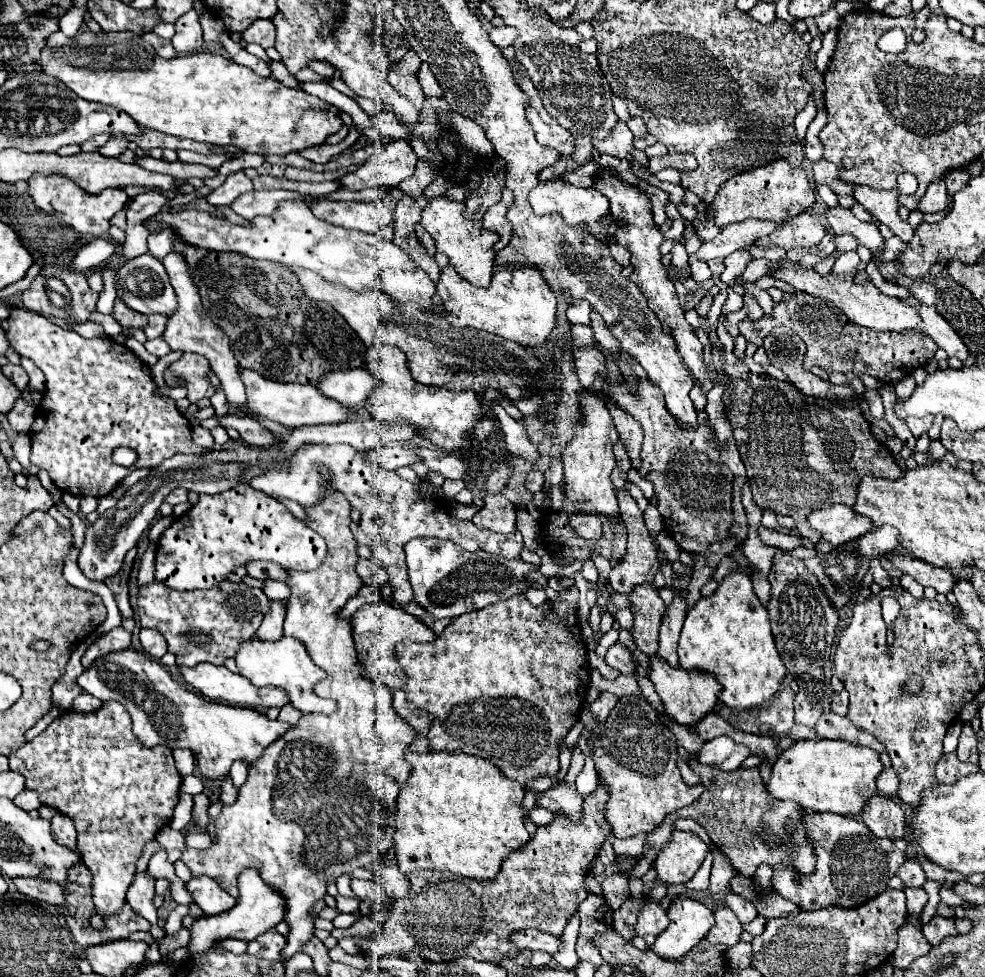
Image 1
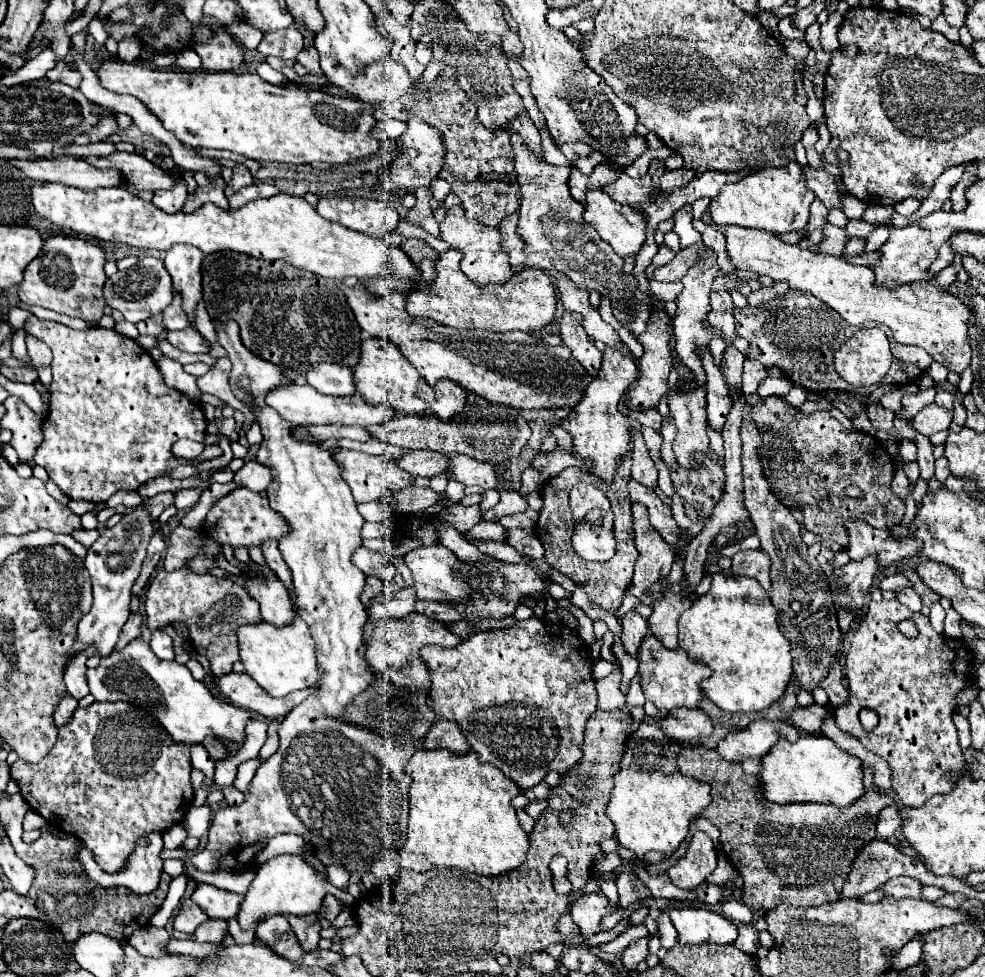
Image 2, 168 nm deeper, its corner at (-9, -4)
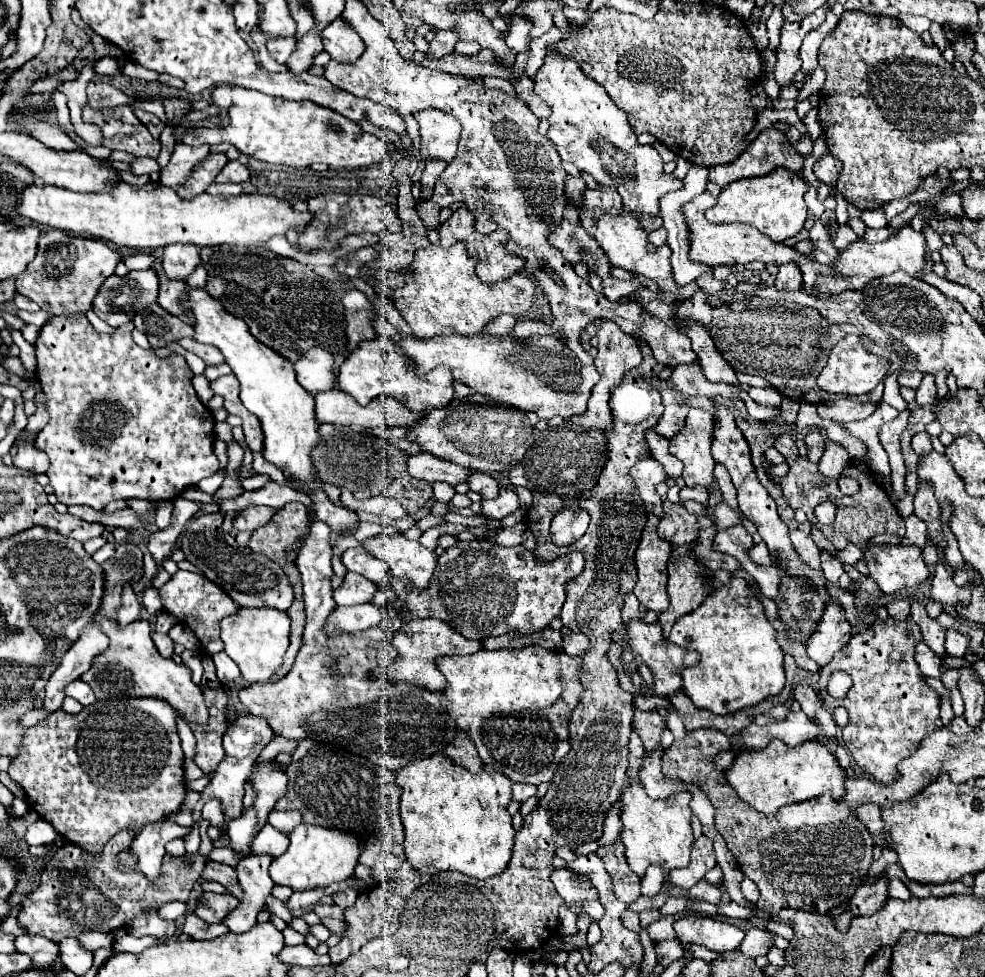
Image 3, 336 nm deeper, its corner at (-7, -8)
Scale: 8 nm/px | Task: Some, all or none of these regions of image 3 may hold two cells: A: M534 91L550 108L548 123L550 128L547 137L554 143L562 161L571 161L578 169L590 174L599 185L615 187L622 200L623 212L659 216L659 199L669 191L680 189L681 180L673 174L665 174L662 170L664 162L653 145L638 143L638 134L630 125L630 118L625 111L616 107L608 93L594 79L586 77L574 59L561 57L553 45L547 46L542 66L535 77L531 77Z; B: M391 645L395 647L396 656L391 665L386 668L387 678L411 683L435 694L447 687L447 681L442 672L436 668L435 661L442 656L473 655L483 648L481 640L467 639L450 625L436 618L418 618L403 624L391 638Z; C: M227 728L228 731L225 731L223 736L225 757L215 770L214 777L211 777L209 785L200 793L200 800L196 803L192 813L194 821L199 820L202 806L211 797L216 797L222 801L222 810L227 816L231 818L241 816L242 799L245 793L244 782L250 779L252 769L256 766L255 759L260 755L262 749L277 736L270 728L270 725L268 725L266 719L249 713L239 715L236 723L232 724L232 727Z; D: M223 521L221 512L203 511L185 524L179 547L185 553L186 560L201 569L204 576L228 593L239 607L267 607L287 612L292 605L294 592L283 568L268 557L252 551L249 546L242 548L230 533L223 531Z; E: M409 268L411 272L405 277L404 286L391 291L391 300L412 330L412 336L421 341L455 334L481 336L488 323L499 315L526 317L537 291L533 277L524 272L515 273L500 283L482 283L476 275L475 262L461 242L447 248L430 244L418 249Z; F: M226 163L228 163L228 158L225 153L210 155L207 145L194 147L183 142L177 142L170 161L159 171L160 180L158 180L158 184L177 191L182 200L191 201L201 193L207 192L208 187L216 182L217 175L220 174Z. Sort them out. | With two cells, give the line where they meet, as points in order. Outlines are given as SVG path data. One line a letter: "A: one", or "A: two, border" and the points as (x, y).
A: one
B: one
C: one
D: one
E: one
F: two, border (208, 153), (193, 169), (177, 192)

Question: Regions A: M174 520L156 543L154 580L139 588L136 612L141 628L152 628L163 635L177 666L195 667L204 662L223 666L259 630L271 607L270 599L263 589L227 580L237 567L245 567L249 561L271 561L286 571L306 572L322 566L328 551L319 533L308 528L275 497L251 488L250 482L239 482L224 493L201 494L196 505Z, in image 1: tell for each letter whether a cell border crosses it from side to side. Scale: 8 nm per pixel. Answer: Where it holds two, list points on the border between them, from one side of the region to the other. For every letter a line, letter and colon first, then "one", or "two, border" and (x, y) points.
A: two, border (154, 580), (181, 591), (210, 588), (222, 580), (226, 580)

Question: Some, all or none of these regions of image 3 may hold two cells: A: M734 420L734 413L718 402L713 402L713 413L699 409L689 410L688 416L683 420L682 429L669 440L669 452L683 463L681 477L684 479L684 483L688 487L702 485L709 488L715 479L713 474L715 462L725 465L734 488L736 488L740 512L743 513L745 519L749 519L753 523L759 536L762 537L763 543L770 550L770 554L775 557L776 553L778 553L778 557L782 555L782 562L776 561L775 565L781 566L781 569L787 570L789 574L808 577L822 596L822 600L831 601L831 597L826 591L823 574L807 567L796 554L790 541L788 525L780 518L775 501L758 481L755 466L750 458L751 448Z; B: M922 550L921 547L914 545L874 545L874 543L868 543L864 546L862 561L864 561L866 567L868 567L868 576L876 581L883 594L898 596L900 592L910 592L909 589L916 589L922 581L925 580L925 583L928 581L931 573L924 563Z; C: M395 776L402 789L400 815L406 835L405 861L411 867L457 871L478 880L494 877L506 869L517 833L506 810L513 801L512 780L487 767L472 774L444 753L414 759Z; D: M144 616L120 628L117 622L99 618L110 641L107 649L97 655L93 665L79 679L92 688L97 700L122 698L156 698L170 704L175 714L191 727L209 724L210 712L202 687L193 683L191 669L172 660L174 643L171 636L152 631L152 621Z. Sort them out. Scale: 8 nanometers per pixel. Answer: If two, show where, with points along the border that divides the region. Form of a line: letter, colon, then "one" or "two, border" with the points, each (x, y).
A: two, border (713, 413), (710, 451), (715, 461)
B: one
C: one
D: two, border (152, 631), (150, 635), (155, 649), (161, 656), (171, 660)

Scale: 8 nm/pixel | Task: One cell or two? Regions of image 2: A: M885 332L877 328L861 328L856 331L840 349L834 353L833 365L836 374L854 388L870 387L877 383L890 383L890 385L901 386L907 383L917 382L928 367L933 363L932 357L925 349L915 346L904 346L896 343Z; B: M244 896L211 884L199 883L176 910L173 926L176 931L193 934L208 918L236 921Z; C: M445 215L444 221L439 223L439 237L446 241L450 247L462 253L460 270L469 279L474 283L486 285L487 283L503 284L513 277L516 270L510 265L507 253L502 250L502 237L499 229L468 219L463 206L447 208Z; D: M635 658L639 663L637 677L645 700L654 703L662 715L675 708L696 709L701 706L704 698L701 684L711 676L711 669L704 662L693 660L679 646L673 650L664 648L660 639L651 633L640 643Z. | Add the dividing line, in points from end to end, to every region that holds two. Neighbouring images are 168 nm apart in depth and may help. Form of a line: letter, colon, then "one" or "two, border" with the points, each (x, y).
A: two, border (889, 343), (892, 360), (882, 382)
B: two, border (189, 895), (199, 906), (208, 917)
C: one
D: one

